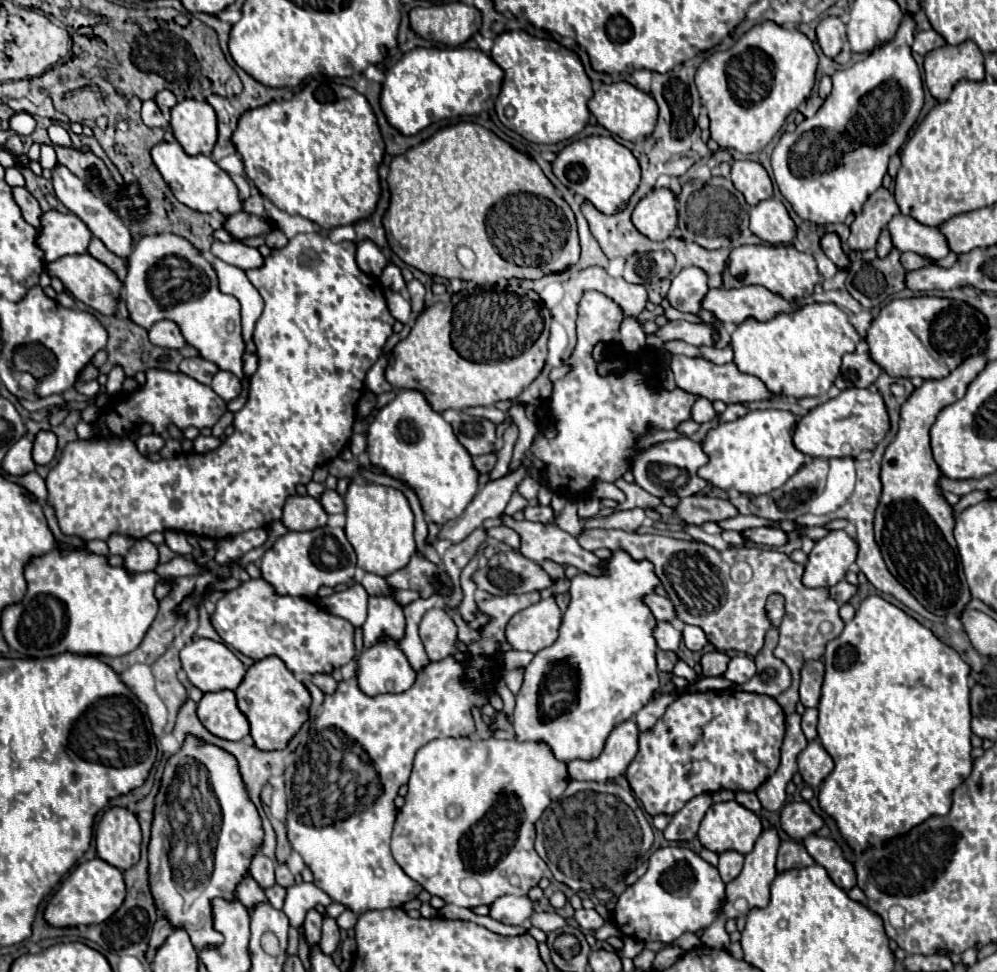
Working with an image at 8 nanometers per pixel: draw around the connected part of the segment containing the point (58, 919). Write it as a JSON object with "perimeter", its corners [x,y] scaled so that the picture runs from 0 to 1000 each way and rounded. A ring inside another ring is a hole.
{"perimeter":[[[91,884],[69,900],[69,904],[61,910],[61,915],[47,929],[43,943],[51,954],[77,954],[77,952],[97,952],[107,948],[123,929],[125,908],[123,898],[103,884]]]}

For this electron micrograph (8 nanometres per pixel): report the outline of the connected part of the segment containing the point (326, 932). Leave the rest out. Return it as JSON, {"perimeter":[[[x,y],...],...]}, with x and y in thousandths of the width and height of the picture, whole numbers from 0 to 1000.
{"perimeter":[[[324,941],[324,964],[322,964],[322,976],[324,980],[332,983],[340,972],[340,952],[334,943]]]}

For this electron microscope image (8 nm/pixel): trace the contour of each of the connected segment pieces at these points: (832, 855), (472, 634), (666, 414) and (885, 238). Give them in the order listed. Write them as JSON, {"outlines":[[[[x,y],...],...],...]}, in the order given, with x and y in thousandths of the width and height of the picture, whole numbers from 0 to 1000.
{"outlines":[[[[811,859],[805,865],[807,873],[811,880],[829,894],[831,902],[844,913],[844,915],[854,915],[858,910],[858,896],[856,890],[846,882],[844,871],[834,863],[834,861],[821,861],[821,859]]],[[[460,630],[455,631],[455,640],[459,645],[459,658],[464,660],[465,663],[473,662],[474,659],[479,659],[482,655],[481,647],[473,647],[471,646],[463,637]]],[[[599,299],[585,301],[583,312],[579,316],[579,355],[573,367],[565,371],[565,376],[573,376],[573,382],[565,390],[555,394],[555,402],[551,410],[547,413],[547,429],[551,429],[551,435],[559,443],[559,448],[555,452],[549,452],[545,448],[545,439],[549,435],[543,435],[541,445],[533,458],[533,466],[547,476],[545,480],[547,499],[555,503],[557,507],[567,509],[573,515],[585,513],[587,507],[591,507],[593,499],[599,495],[617,497],[619,493],[623,493],[629,485],[633,485],[633,476],[641,468],[641,462],[637,462],[639,454],[647,448],[653,448],[665,441],[667,443],[679,441],[681,435],[691,433],[693,419],[701,410],[701,408],[695,408],[695,404],[687,404],[685,400],[679,400],[679,398],[675,402],[669,402],[665,394],[651,394],[649,390],[653,390],[653,386],[657,384],[657,380],[653,380],[657,376],[657,365],[651,365],[649,361],[639,365],[637,373],[631,373],[627,382],[621,382],[621,384],[613,382],[609,386],[603,386],[599,382],[601,371],[595,367],[595,359],[599,353],[605,353],[611,363],[617,363],[617,367],[623,367],[625,357],[619,351],[623,330],[625,330],[623,316],[615,308]]],[[[888,236],[886,240],[884,240],[884,244],[882,244],[882,248],[880,248],[880,262],[882,262],[882,266],[888,266],[890,262],[892,262],[892,258],[896,256],[896,252],[894,252],[894,244],[892,244],[892,238]]]]}

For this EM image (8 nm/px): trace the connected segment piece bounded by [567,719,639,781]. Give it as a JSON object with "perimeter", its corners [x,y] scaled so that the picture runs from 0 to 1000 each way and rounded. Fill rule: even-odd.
{"perimeter":[[[635,740],[625,742],[615,750],[615,754],[609,758],[605,775],[595,783],[573,783],[571,799],[579,803],[609,803],[617,801],[635,783],[641,771],[641,750]]]}

